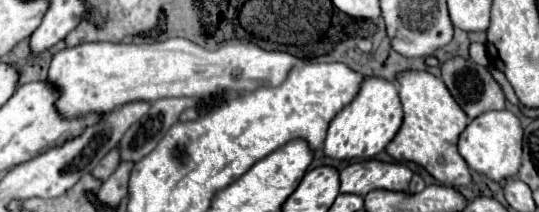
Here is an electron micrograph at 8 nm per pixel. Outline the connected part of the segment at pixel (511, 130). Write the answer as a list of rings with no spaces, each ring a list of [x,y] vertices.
[[[490,110],[470,120],[466,130],[458,138],[458,152],[470,166],[470,170],[484,174],[496,182],[518,174],[522,158],[522,126],[510,110]]]

